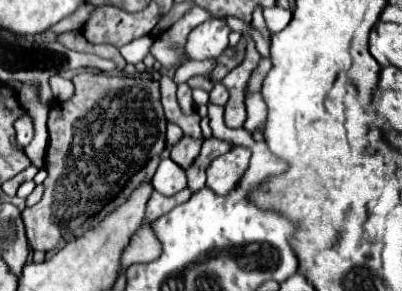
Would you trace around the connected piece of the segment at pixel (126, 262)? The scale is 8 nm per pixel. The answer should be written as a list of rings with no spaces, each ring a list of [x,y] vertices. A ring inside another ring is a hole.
[[[146,222],[136,236],[132,238],[130,246],[122,254],[122,268],[128,268],[136,262],[152,262],[162,254],[162,242],[154,234],[152,226]]]

